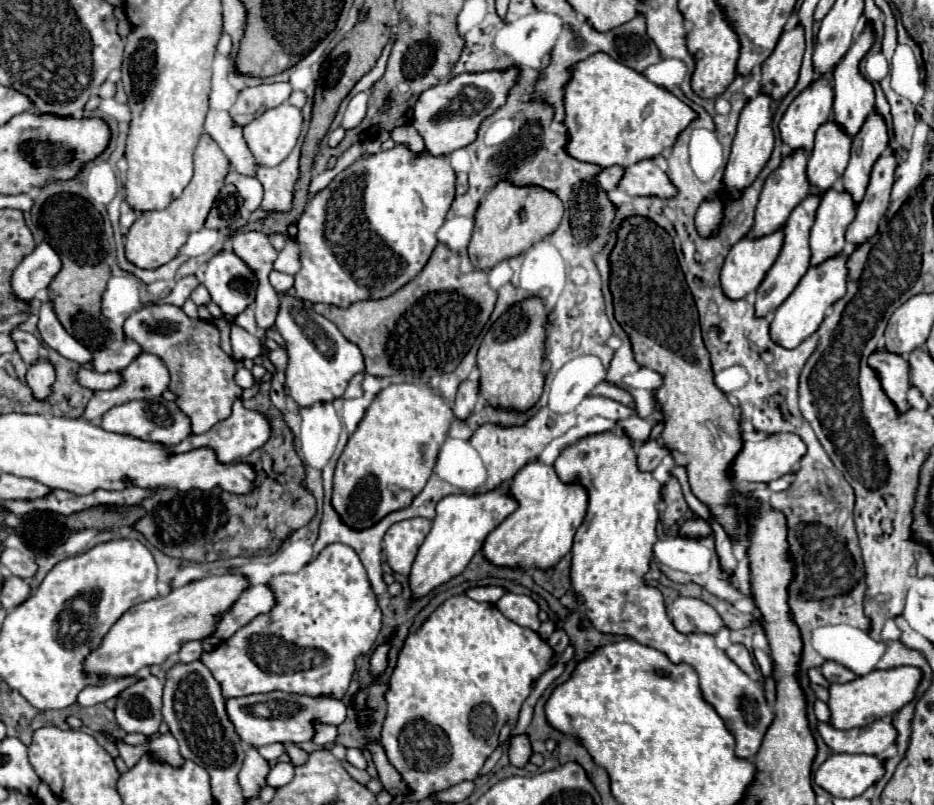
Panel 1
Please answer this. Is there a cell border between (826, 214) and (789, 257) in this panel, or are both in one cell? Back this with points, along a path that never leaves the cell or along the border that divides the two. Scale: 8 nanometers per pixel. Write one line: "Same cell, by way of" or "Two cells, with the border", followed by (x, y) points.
Two cells, with the border (811, 267), (811, 252), (809, 247), (810, 230), (812, 229), (812, 224), (816, 219), (816, 210), (818, 209), (818, 206), (820, 205), (822, 198)

